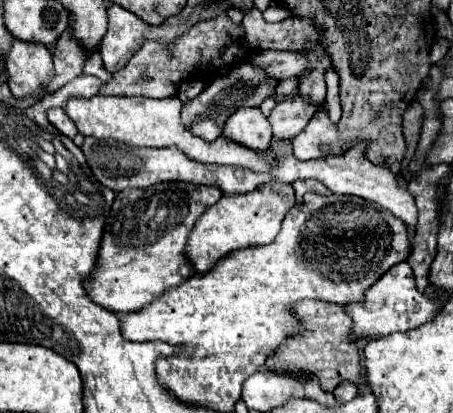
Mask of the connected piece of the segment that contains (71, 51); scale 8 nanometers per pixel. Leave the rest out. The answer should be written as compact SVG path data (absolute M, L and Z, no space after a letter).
M66 29L64 35L56 41L54 55L52 55L54 75L52 75L52 81L46 85L46 89L50 89L50 93L54 93L60 87L64 87L68 81L82 75L86 57L88 55L82 49L82 45L72 37L72 29Z

